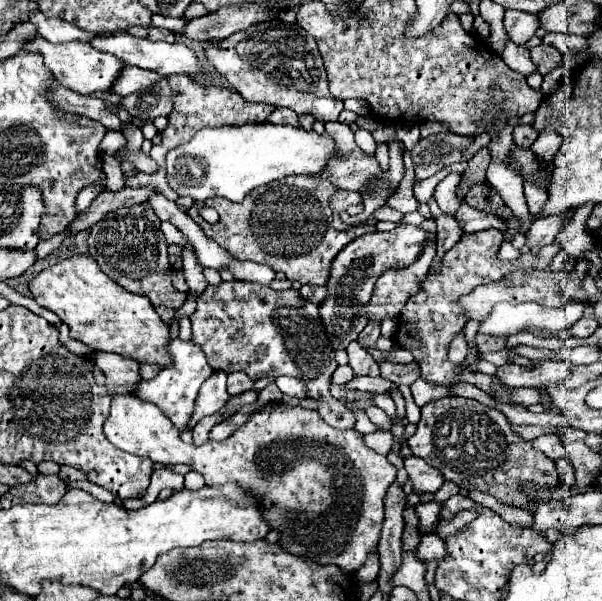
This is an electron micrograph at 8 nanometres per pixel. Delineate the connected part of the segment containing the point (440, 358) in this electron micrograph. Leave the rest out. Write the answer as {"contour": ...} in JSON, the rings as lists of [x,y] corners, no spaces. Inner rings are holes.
{"contour":[[[483,230],[483,232],[473,232],[473,234],[463,234],[461,240],[443,256],[443,268],[439,274],[429,274],[427,280],[423,282],[423,290],[411,296],[407,306],[403,308],[399,316],[399,326],[395,332],[395,344],[401,348],[407,348],[413,356],[415,362],[421,368],[421,374],[429,382],[437,384],[455,384],[455,382],[469,382],[487,392],[487,380],[491,376],[481,374],[475,370],[475,366],[455,366],[453,362],[447,360],[447,348],[455,332],[459,332],[467,318],[457,306],[457,298],[471,292],[479,284],[489,284],[505,276],[507,272],[513,270],[531,270],[537,254],[525,252],[521,254],[515,262],[503,262],[497,258],[499,246],[503,242],[503,234],[499,230]],[[405,332],[409,338],[405,338]]]}

